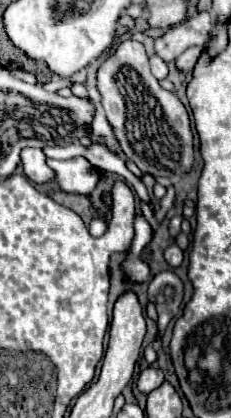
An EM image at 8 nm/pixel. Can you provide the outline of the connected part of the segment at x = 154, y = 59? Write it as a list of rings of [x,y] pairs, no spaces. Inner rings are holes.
[[[151,56],[149,58],[151,60],[151,72],[153,72],[153,76],[157,78],[157,80],[163,80],[163,78],[167,78],[167,64],[159,58],[159,56]]]

